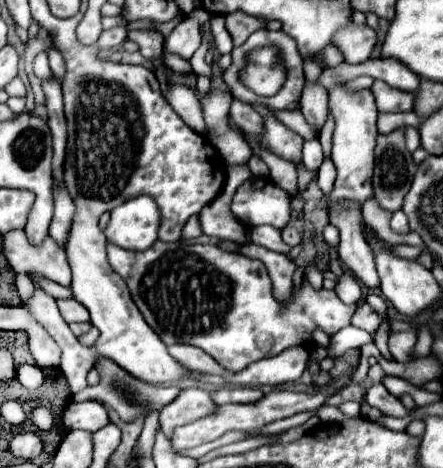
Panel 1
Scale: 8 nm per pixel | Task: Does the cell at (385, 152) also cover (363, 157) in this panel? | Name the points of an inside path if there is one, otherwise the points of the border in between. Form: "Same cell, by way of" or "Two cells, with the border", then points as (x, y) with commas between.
Two cells, with the border (374, 197), (372, 187), (375, 161), (374, 151), (377, 145), (377, 138), (380, 135)

